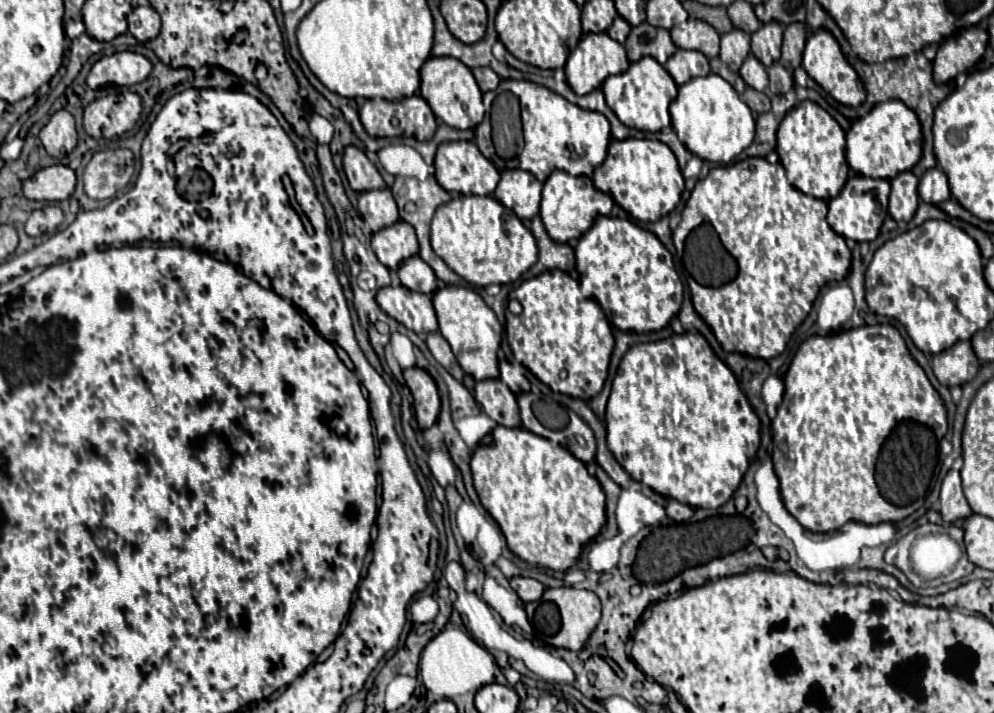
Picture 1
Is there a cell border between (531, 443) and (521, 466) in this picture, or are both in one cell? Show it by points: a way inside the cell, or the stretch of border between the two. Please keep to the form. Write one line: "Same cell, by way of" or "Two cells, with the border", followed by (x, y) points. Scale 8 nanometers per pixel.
Same cell, by way of (526, 436), (517, 447)

